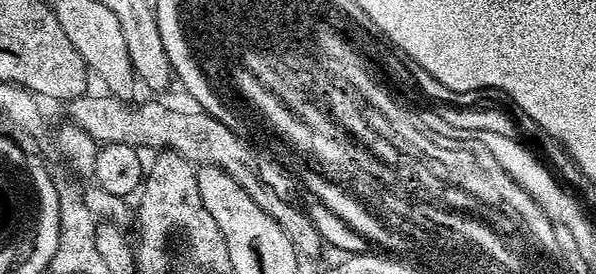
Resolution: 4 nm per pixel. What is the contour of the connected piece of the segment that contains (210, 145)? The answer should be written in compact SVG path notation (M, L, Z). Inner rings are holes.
M84 95L70 102L70 120L83 128L96 143L103 145L125 143L136 147L148 145L149 148L155 149L154 151L171 149L196 166L218 165L219 168L227 170L230 177L235 178L236 183L255 200L255 205L261 207L261 211L268 213L279 224L281 231L289 235L289 239L300 254L315 255L311 253L317 252L321 247L320 235L315 230L306 208L298 205L298 209L293 202L286 201L279 193L274 193L263 182L265 177L258 171L256 154L251 154L250 147L242 141L244 138L227 127L225 123L219 122L213 115L204 111L178 113L177 110L170 109L159 101L147 101L144 105L127 106L126 100L114 95L91 96Z

